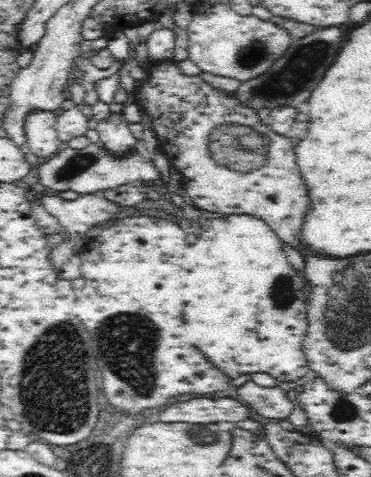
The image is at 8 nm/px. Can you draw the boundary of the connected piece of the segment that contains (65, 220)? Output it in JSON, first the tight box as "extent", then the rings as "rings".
{"extent":[32,192,120,238],"rings":[[[44,192],[32,201],[56,218],[72,238],[76,235],[83,237],[95,224],[102,224],[120,215],[119,205],[94,192],[80,194],[76,199],[62,199]]]}

